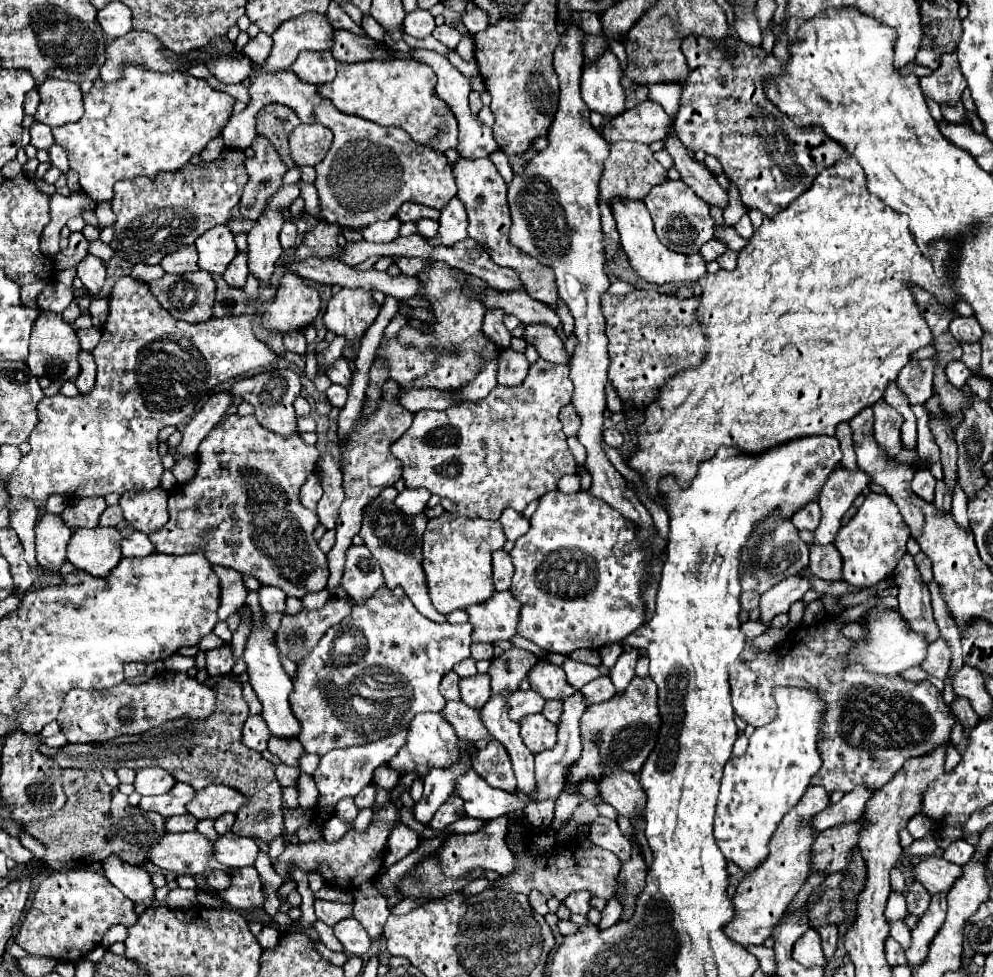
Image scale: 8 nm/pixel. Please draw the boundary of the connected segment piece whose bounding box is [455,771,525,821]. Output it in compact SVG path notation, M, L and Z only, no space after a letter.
M469 771L465 779L457 779L455 791L465 801L467 817L491 821L525 809L525 803L519 801L513 793L487 785L475 771Z

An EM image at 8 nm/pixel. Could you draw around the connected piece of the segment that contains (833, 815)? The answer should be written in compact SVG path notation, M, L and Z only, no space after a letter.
M859 785L851 793L845 793L845 797L839 803L829 805L821 815L815 819L817 831L835 827L839 823L849 823L849 821L859 821L865 813L865 803L873 797L875 789Z

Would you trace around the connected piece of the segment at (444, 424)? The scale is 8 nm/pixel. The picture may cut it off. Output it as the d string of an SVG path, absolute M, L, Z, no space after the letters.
M539 359L521 385L499 385L481 407L467 413L467 423L461 423L461 407L417 411L413 425L391 445L391 455L403 465L405 487L425 487L441 497L449 513L465 517L499 519L505 507L521 513L533 499L555 491L561 475L575 473L577 463L557 419L571 393L569 365Z

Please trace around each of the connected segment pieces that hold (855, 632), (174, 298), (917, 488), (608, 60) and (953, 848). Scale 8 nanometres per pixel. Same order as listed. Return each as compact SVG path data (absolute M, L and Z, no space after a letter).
M857 622L848 623L843 627L843 629L841 629L841 631L847 638L853 641L858 641L867 637L867 633Z
M207 271L189 273L189 279L167 279L167 275L163 275L151 281L149 287L161 307L175 319L201 323L213 315L215 281Z
M919 469L917 473L915 473L915 477L913 477L913 483L911 483L911 487L913 487L913 493L917 495L917 497L921 497L923 501L933 501L933 497L935 497L935 477L927 471L927 469Z
M605 53L593 67L583 69L581 95L591 111L603 117L617 117L625 111L625 89L621 85L621 65L613 53Z
M959 839L947 847L947 851L943 853L943 859L957 865L965 865L973 857L973 853L975 853L975 847L969 845L965 839Z

